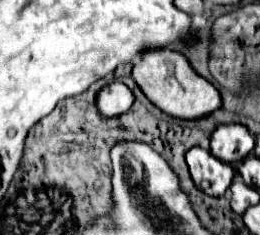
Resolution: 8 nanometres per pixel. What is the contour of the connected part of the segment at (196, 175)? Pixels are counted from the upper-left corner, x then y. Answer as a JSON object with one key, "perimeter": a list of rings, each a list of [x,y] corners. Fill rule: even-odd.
{"perimeter":[[[193,147],[187,151],[187,165],[197,185],[201,181],[209,181],[209,189],[205,193],[213,197],[221,197],[235,177],[235,169],[229,163],[219,161],[215,155],[201,147]]]}

